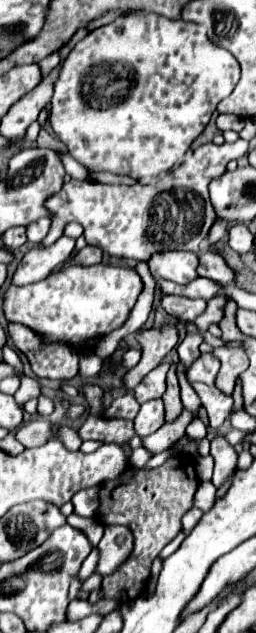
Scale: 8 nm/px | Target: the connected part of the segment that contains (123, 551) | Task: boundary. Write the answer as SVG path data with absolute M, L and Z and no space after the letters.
M106 525L104 537L98 543L100 561L96 565L96 573L106 577L110 575L133 549L133 535L131 530L123 525Z

